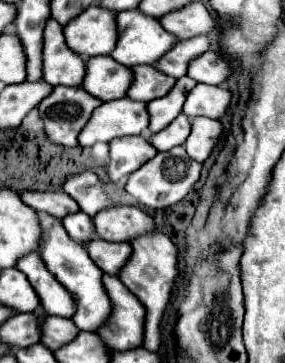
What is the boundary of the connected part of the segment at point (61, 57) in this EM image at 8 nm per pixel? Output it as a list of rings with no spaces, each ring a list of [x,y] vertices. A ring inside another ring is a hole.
[[[49,20],[43,46],[43,80],[53,86],[81,86],[85,78],[85,60],[67,48],[63,26]]]

